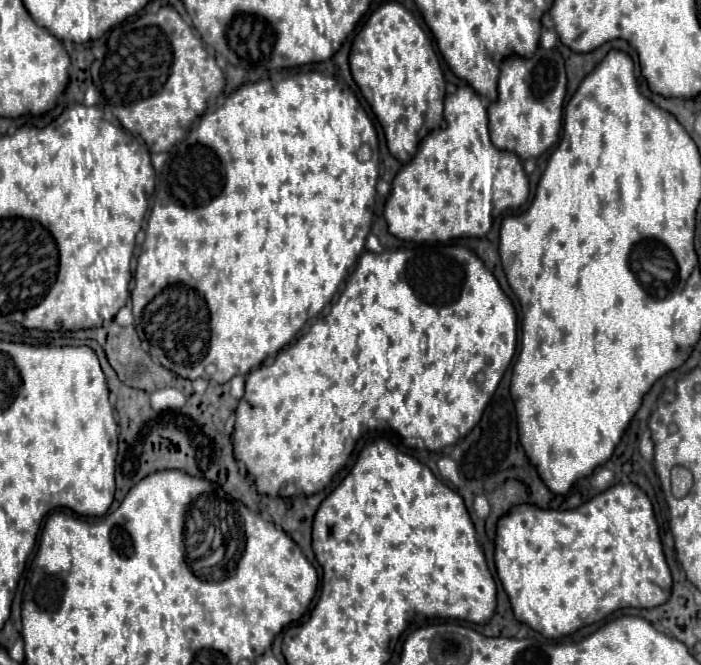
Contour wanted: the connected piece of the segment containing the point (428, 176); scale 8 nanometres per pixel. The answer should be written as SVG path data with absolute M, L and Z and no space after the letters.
M469 85L445 97L443 119L445 127L421 139L415 157L399 169L391 183L383 215L389 231L399 239L423 243L483 237L497 215L527 201L529 181L523 163L513 151L501 151L491 143L487 109Z

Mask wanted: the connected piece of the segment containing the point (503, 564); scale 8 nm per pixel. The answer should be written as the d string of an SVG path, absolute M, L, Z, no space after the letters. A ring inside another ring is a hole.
M633 483L613 485L587 503L557 511L535 505L515 505L497 521L495 567L509 595L513 615L547 639L571 635L583 625L605 619L625 607L657 607L671 595L671 573L661 549L659 527L649 497Z

